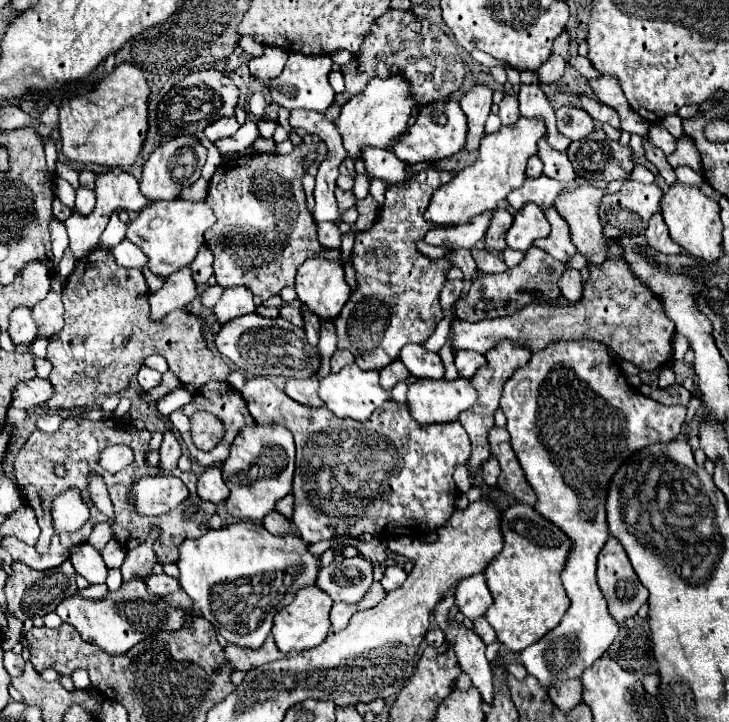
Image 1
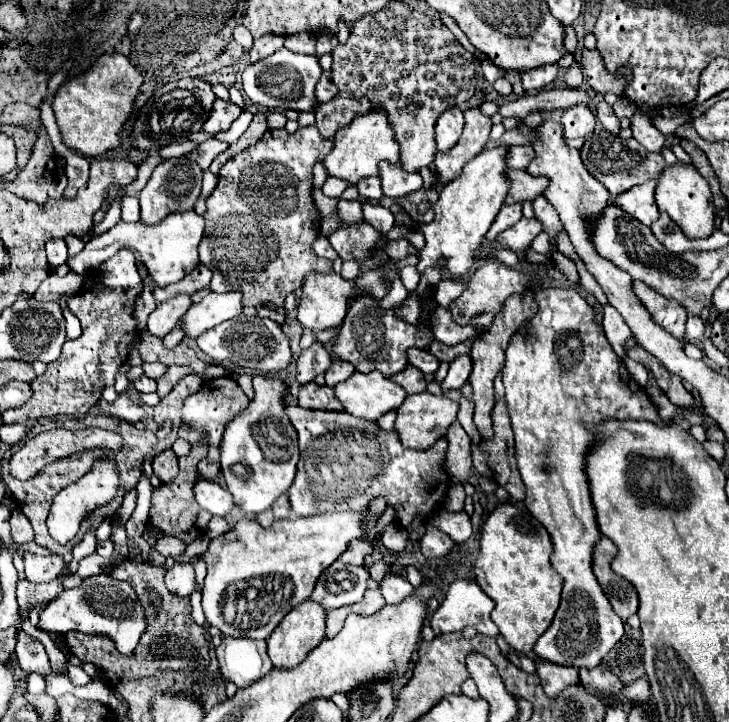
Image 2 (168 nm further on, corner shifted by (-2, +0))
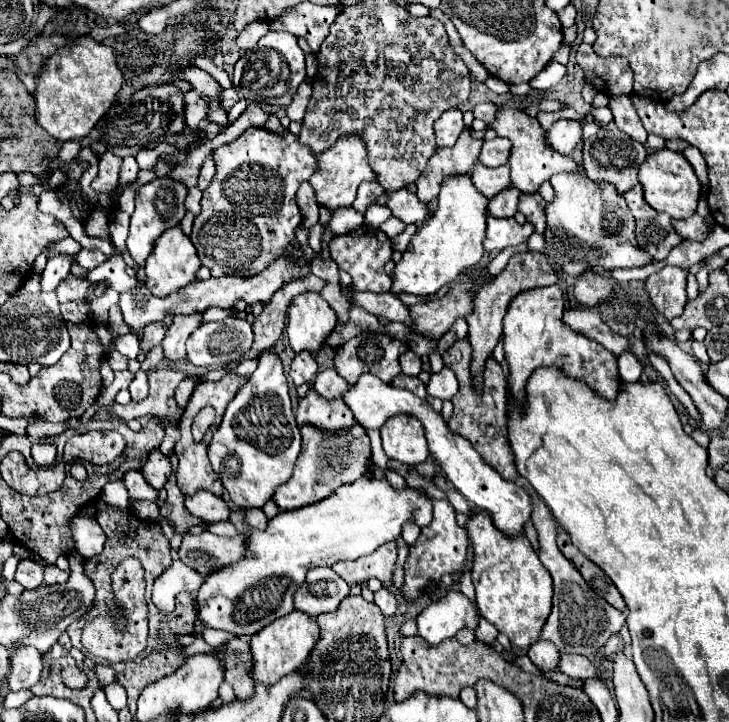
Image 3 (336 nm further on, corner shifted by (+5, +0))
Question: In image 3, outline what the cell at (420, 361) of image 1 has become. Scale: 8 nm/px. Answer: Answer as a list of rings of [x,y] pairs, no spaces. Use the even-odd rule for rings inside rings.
[[[407,350],[399,356],[399,364],[401,364],[403,374],[407,374],[407,376],[417,376],[421,372],[421,358],[411,350]]]

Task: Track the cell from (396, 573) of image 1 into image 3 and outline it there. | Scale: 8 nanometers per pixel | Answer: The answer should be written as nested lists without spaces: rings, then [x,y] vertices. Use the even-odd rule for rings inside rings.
[[[381,588],[375,592],[375,604],[381,608],[383,616],[393,616],[399,608],[399,600],[391,588]]]

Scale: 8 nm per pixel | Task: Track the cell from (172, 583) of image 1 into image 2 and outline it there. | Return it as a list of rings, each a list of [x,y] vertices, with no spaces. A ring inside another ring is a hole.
[[[176,562],[168,572],[166,572],[166,586],[172,594],[176,596],[190,596],[196,590],[196,572],[194,564],[180,564]]]

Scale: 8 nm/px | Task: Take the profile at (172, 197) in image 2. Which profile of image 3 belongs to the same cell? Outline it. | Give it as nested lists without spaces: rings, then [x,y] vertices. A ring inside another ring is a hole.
[[[169,176],[165,178],[155,178],[135,192],[135,212],[131,216],[131,228],[129,228],[129,238],[127,238],[127,252],[131,258],[141,266],[145,258],[149,256],[155,240],[171,226],[177,226],[183,216],[185,216],[185,202],[187,198],[187,186],[179,180],[173,180]]]

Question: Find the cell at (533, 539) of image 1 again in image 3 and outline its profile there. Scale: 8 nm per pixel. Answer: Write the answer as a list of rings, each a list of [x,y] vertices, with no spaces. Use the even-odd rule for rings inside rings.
[[[475,512],[465,526],[475,550],[471,576],[477,592],[477,608],[481,618],[503,632],[513,646],[529,648],[539,640],[539,632],[551,612],[551,576],[539,562],[531,542],[519,534],[515,538],[503,534],[493,524],[489,512]]]

